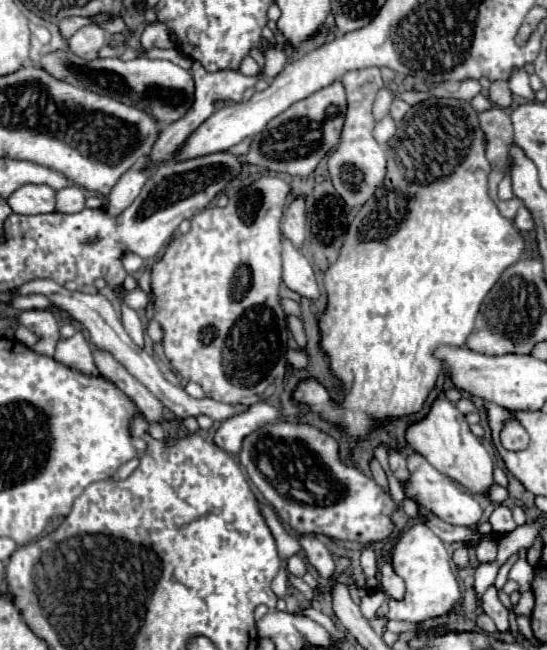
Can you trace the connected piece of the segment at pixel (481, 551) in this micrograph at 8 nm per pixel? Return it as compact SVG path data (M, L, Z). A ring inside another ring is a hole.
M480 543L480 547L476 549L476 557L480 563L492 563L496 561L496 547L492 547L492 543Z

